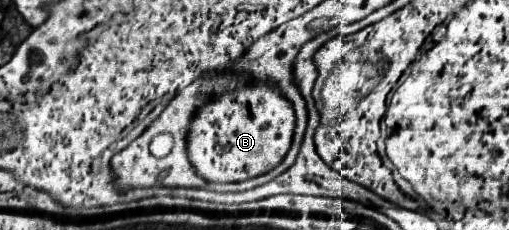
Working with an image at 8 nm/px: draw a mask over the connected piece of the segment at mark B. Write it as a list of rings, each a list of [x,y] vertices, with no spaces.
[[[245,85],[209,101],[197,111],[187,137],[191,163],[207,181],[233,183],[257,177],[273,169],[285,157],[291,145],[293,127],[295,117],[291,103],[281,97],[279,91],[261,85]]]

